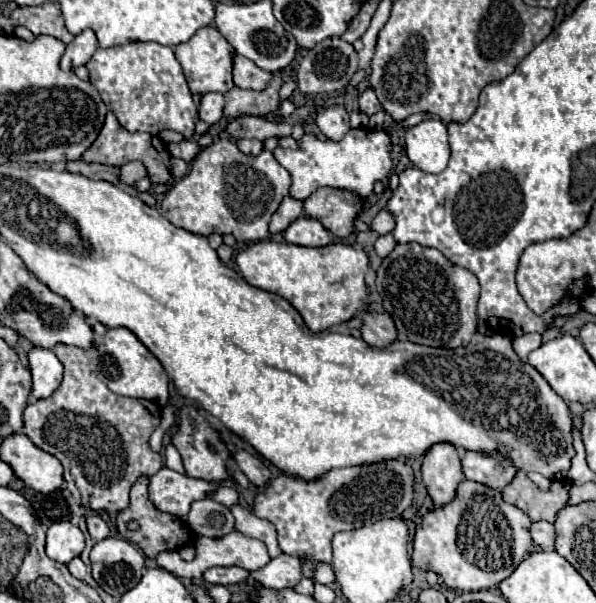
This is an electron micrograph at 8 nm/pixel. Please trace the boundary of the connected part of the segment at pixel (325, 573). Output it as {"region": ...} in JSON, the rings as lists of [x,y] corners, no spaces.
{"region":[[[316,563],[314,565],[314,581],[330,585],[334,581],[334,571],[328,563]]]}

